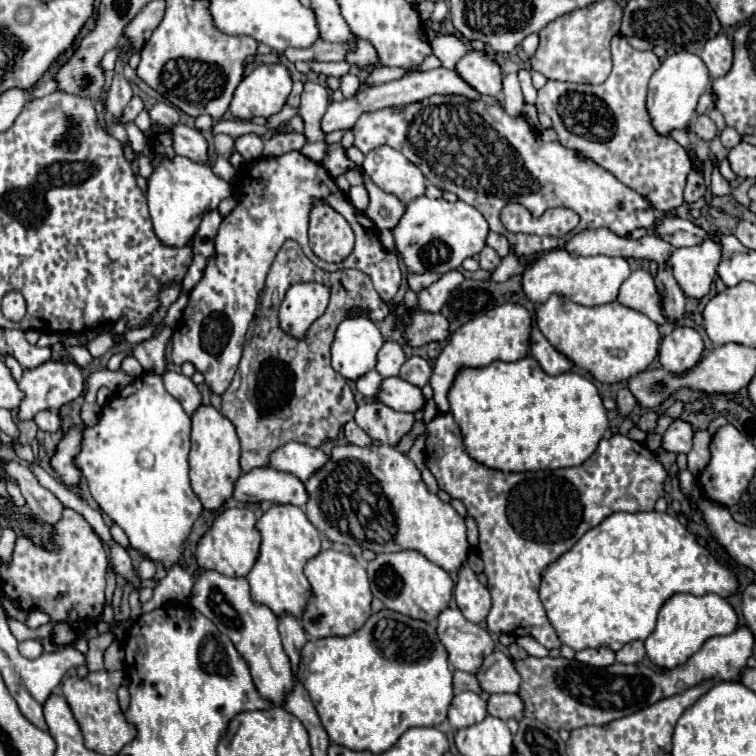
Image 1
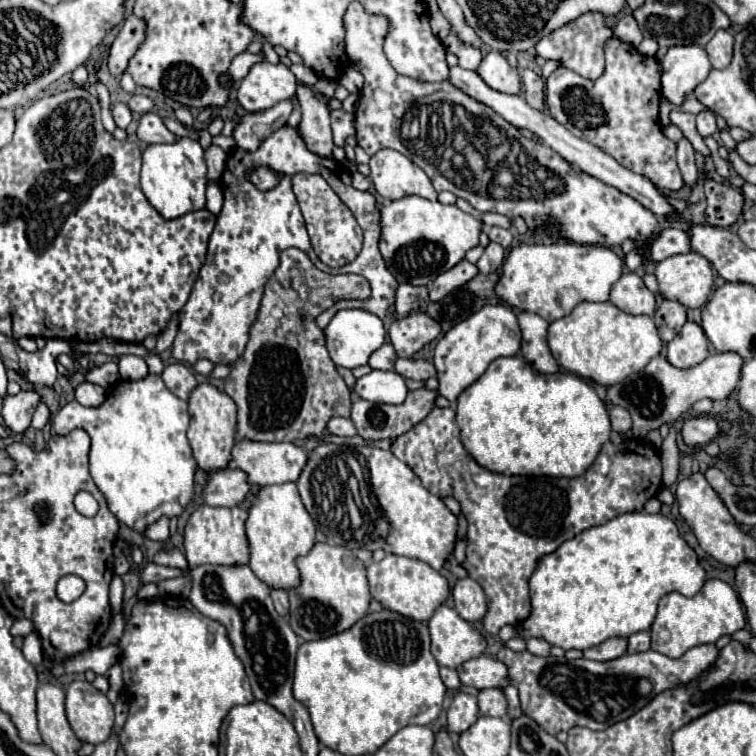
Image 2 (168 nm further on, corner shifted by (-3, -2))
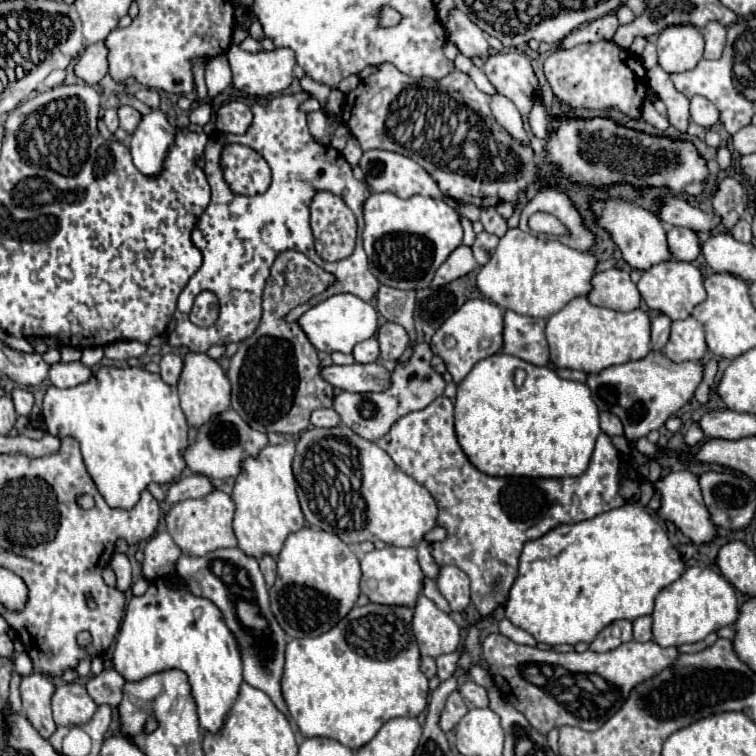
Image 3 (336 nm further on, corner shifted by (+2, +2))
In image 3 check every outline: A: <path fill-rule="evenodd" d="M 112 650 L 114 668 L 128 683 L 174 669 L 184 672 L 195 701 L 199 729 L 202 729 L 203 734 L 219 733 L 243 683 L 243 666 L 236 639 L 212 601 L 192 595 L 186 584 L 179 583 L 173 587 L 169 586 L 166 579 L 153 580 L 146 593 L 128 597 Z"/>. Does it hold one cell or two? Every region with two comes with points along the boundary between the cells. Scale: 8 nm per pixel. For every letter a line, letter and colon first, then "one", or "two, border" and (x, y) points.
A: one

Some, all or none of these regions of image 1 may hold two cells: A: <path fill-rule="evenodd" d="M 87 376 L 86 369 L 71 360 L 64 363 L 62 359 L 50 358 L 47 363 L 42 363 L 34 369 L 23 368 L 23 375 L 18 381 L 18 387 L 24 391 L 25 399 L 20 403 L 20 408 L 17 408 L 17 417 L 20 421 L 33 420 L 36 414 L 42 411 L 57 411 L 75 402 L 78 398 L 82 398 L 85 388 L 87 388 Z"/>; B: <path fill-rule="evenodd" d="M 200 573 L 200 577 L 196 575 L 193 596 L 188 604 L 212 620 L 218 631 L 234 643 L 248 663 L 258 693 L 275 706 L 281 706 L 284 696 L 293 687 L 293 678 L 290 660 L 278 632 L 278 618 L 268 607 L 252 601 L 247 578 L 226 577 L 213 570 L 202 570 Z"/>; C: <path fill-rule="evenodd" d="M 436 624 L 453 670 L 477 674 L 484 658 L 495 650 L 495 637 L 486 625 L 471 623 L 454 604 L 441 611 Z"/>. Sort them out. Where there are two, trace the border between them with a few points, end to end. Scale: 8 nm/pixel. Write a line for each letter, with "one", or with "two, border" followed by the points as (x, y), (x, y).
A: one
B: one
C: one

